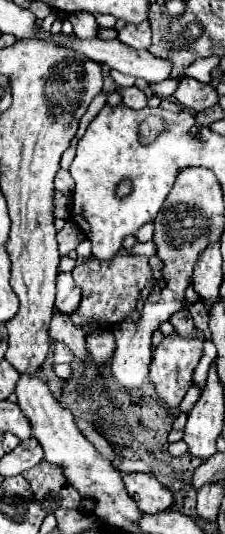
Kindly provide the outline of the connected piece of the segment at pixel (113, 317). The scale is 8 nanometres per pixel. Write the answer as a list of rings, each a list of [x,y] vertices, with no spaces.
[[[125,254],[117,256],[115,260],[109,260],[107,264],[91,258],[71,272],[75,284],[81,288],[81,302],[73,314],[69,314],[71,322],[77,326],[83,324],[99,324],[103,330],[109,330],[117,326],[121,320],[125,320],[137,306],[139,294],[145,290],[147,282],[155,280],[153,270],[149,268],[147,256],[135,256]]]

